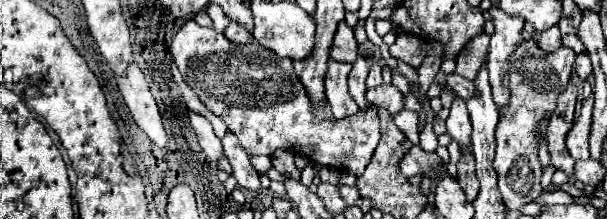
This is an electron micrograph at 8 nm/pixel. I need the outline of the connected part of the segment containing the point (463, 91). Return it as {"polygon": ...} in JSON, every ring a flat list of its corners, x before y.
{"polygon":[[450,75,448,77,448,87,452,87,454,93,458,93,458,97,462,101,468,101,472,95,476,95,476,87,472,81,468,79,460,79,458,75]]}

